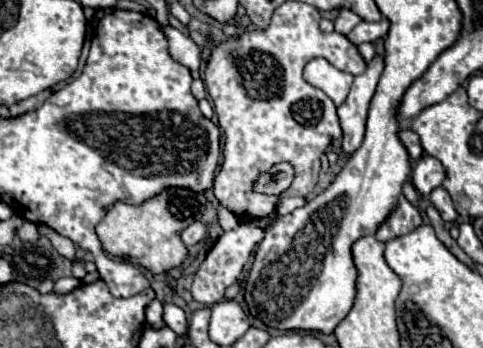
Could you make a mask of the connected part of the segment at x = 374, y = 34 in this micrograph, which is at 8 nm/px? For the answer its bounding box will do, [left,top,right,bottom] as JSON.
[348,17,390,45]

